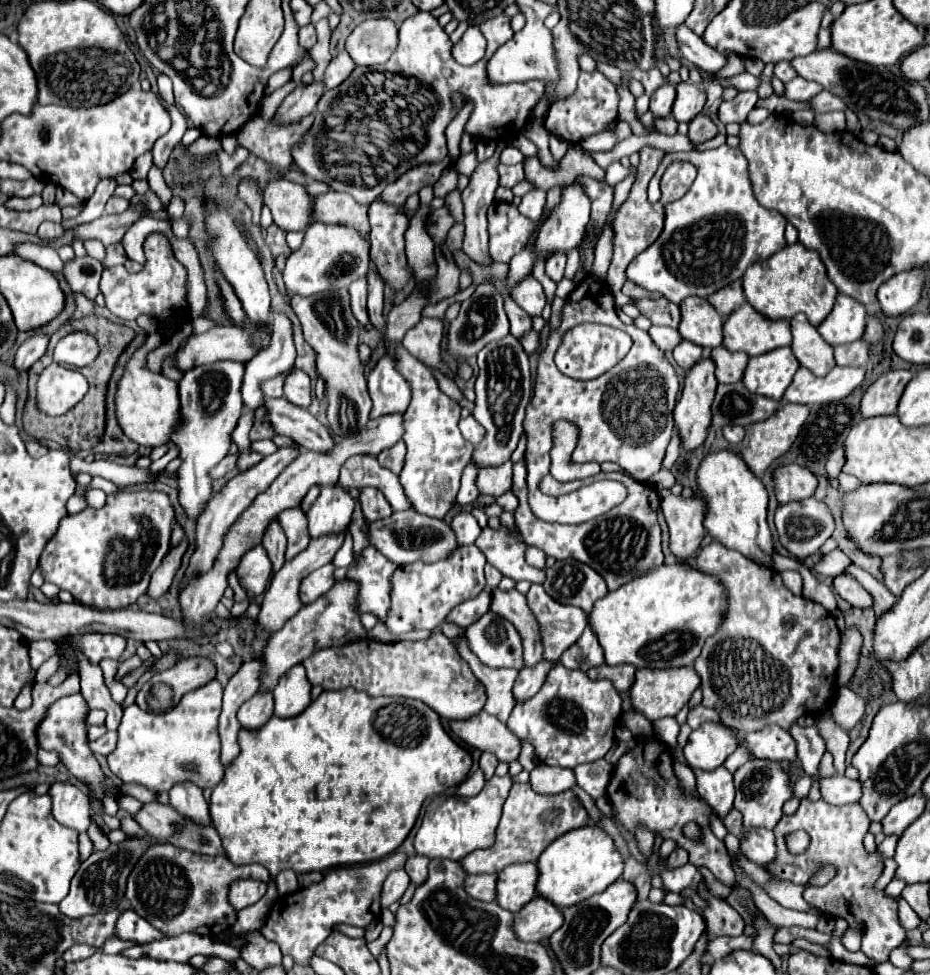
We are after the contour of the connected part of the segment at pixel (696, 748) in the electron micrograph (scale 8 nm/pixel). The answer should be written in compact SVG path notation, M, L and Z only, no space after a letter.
M705 723L689 735L683 757L691 769L713 771L737 749L737 739L731 729L717 723Z

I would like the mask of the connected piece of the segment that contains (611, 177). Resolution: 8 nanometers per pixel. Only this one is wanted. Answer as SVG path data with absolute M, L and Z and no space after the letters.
M615 161L615 163L611 163L607 169L605 169L605 181L609 183L609 185L617 185L621 179L625 179L627 177L627 169L619 163L619 161Z

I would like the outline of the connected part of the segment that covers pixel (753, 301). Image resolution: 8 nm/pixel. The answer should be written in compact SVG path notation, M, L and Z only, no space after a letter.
M801 243L787 245L777 257L769 257L761 265L751 265L743 277L743 291L749 305L763 313L767 319L791 319L797 313L805 313L811 325L819 325L833 309L837 289L827 279L825 265L815 251L807 251Z

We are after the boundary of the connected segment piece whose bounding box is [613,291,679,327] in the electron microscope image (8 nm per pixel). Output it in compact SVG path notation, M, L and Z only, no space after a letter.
M621 291L613 293L615 305L635 305L641 315L645 315L653 325L665 325L665 327L677 327L679 325L679 305L671 303L669 299L633 299L623 295Z

